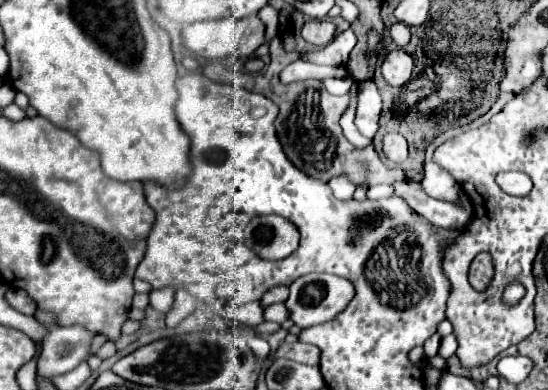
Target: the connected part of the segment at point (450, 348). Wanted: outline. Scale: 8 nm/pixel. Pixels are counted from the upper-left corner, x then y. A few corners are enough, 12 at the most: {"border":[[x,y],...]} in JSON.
{"border":[[446,335],[440,345],[440,355],[448,359],[456,353],[456,337]]}

